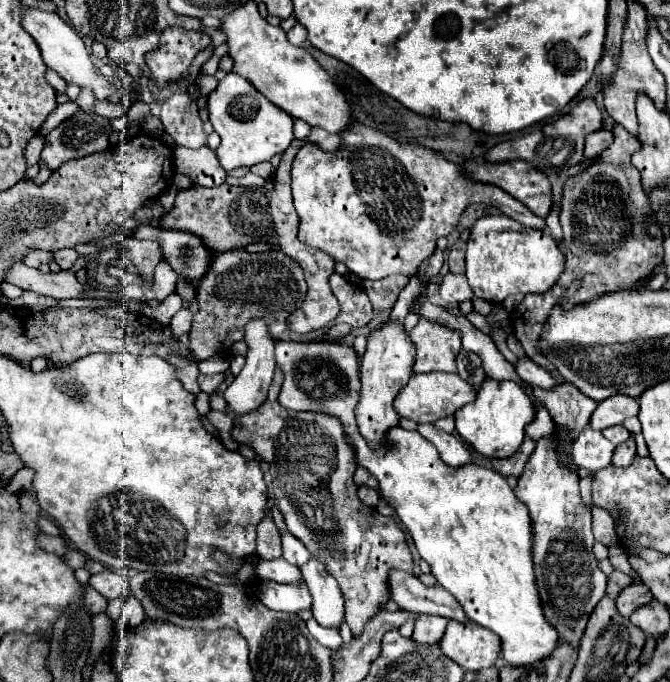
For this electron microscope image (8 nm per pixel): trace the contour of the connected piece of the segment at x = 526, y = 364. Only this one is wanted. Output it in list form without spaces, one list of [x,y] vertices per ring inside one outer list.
[[[520,358],[514,368],[516,368],[518,376],[524,382],[528,382],[530,386],[538,386],[538,388],[544,388],[544,390],[552,390],[552,388],[556,388],[560,384],[550,372],[546,372],[546,368],[534,364],[530,358]]]

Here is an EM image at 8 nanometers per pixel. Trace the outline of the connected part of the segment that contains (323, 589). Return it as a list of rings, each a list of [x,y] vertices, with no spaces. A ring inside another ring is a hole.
[[[312,556],[302,568],[312,594],[312,614],[320,626],[340,626],[344,620],[344,594],[328,570]]]

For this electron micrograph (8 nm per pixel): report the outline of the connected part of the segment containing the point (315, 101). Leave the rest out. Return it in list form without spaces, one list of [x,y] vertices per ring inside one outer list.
[[[256,2],[238,6],[234,12],[220,20],[220,30],[226,34],[228,52],[234,66],[230,72],[244,76],[256,90],[262,92],[274,106],[288,112],[292,118],[300,118],[310,126],[324,128],[332,134],[340,134],[350,122],[350,108],[344,94],[332,82],[330,74],[320,68],[312,54],[288,42],[286,32],[280,26],[270,26],[258,12]]]

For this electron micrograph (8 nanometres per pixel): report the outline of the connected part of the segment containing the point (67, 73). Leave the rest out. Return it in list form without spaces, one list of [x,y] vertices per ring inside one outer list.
[[[28,8],[24,12],[24,30],[36,40],[40,52],[42,52],[42,60],[48,68],[52,68],[54,72],[58,72],[68,84],[76,84],[80,88],[90,88],[96,96],[96,100],[112,100],[118,94],[118,88],[106,80],[100,70],[94,66],[82,38],[78,36],[78,32],[68,26],[58,14],[50,14],[38,8]]]

